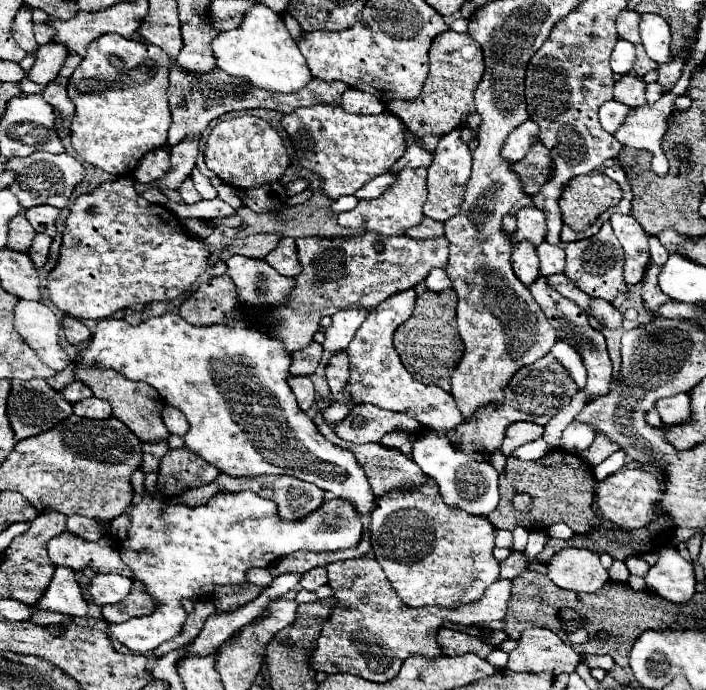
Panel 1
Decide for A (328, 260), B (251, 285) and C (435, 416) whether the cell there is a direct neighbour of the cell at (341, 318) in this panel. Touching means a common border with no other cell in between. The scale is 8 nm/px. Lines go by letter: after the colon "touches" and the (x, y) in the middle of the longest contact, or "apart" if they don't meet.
A: touches (351, 308)
B: apart
C: touches (356, 332)

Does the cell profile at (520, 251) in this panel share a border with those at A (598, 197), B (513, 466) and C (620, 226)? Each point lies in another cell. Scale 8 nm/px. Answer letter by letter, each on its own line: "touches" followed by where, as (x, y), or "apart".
A: apart
B: apart
C: apart

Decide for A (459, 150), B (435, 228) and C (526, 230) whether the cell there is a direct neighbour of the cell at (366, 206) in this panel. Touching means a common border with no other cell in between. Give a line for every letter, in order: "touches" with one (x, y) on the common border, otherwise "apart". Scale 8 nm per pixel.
A: touches (426, 193)
B: touches (414, 226)
C: apart

